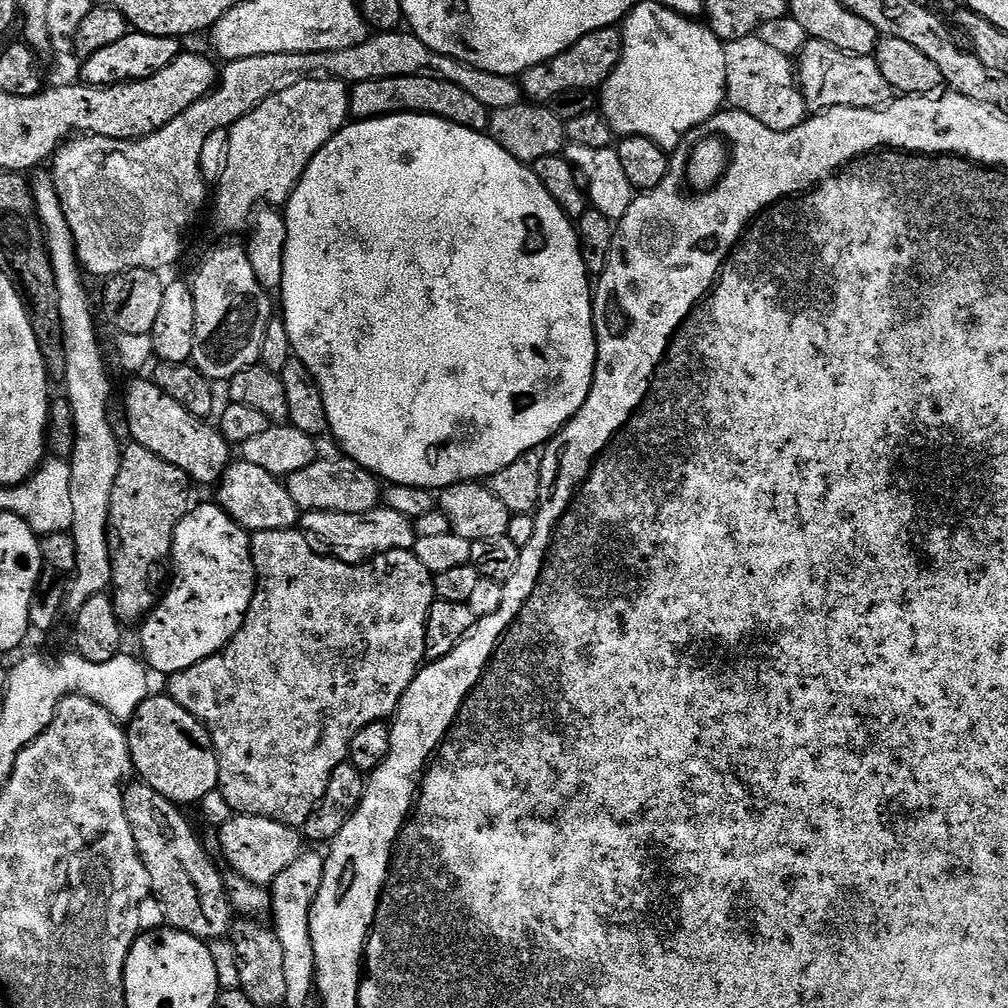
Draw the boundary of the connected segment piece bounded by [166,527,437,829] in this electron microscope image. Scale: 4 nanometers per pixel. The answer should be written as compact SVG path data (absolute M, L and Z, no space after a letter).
M295 527L288 529L262 530L261 532L251 533L252 537L252 561L254 562L254 570L256 571L256 593L250 602L250 610L246 614L246 618L242 622L242 626L232 638L230 642L220 652L214 653L210 658L206 658L202 662L198 662L194 666L190 666L181 672L171 673L167 677L168 688L167 695L174 698L174 702L178 702L178 706L182 706L186 710L190 710L190 714L194 714L194 718L198 718L208 727L210 738L216 747L216 757L220 759L220 787L218 789L224 796L225 802L230 805L233 813L243 814L245 816L270 816L272 819L289 824L290 827L299 829L306 822L306 818L310 818L310 814L314 810L314 806L322 798L322 794L326 794L326 782L330 782L330 774L334 774L334 766L345 763L348 760L348 747L354 738L354 734L358 734L358 730L362 730L362 726L372 724L376 720L387 721L389 717L396 711L396 707L400 704L400 699L406 694L406 690L412 685L412 680L417 672L420 671L425 663L426 657L426 622L428 615L432 609L432 604L436 599L436 581L434 573L426 570L426 566L422 566L422 562L418 562L415 551L412 550L394 550L393 552L382 552L371 557L368 564L347 564L344 560L335 560L332 556L323 556L320 552L315 552L313 541L309 539L303 531L297 530Z

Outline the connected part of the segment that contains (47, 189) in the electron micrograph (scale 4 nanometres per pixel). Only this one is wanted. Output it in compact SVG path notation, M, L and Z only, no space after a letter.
M44 170L31 173L30 183L32 197L36 203L36 216L40 220L40 229L44 231L44 241L48 247L50 266L54 270L54 282L58 286L58 314L60 315L60 329L66 350L66 370L62 381L63 391L68 397L70 406L74 410L74 450L70 457L70 499L74 510L74 522L70 533L73 536L77 566L70 573L67 581L68 599L66 608L75 614L82 610L82 606L94 594L108 592L112 586L112 563L108 550L108 514L110 508L110 494L114 490L114 478L118 478L120 453L122 443L112 429L112 416L108 413L108 398L112 388L108 382L108 368L104 365L104 352L100 349L100 336L96 333L96 320L92 317L92 304L88 301L88 292L84 286L85 273L80 267L80 260L76 257L74 238L70 234L70 226L66 222L66 214L62 210L62 202L58 198L58 190L54 186L51 175Z

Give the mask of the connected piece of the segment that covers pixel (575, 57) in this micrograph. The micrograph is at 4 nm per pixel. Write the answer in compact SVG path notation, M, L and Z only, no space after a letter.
M619 27L594 30L562 54L538 66L530 66L530 70L526 70L518 78L520 91L529 101L547 105L549 102L555 102L558 94L566 94L570 90L599 89L618 66L623 49L624 37Z

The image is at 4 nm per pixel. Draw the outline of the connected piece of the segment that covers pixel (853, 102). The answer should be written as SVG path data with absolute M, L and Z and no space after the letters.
M809 39L798 57L798 85L807 107L826 108L882 108L892 103L894 89L878 70L875 55L855 56L838 50L821 40Z

